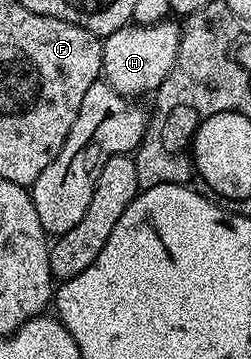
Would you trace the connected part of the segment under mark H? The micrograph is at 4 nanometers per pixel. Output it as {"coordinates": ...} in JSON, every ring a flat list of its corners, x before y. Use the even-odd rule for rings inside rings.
{"coordinates":[[174,20,159,22,156,26,128,24,117,28,117,32,102,39,102,81,109,83,119,94,128,96,150,95,155,92,173,68,178,54,180,33,180,23,175,23]]}

